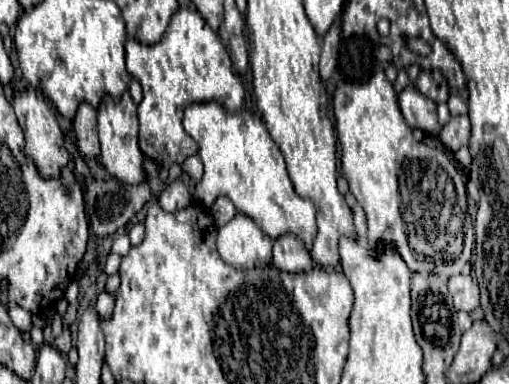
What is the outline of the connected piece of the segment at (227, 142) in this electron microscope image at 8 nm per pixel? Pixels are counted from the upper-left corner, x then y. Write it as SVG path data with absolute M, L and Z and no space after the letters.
M214 101L196 103L184 111L184 129L198 143L198 155L204 163L204 177L196 185L198 205L210 207L220 195L226 195L238 213L248 215L266 235L278 239L280 235L292 233L304 243L304 249L310 251L316 237L316 207L310 199L294 191L284 155L260 117L248 111L230 115Z

